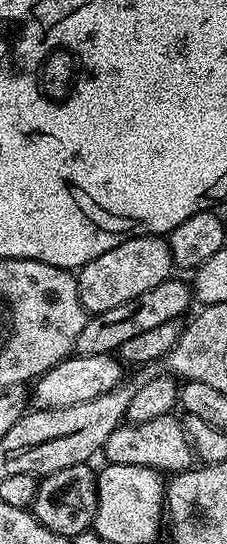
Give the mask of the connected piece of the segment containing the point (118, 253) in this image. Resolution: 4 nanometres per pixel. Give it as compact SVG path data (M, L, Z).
M158 235L134 237L122 241L122 245L114 245L114 249L106 249L106 253L94 257L94 261L79 268L76 275L78 297L89 316L106 313L106 309L114 309L114 305L126 305L126 301L138 297L138 293L154 289L154 285L170 278L173 271L167 238Z

